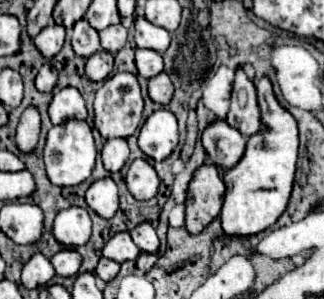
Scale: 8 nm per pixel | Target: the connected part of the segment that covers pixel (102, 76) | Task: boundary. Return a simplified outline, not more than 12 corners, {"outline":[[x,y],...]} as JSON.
{"outline":[[98,50],[86,60],[90,82],[110,76],[114,56]]}

